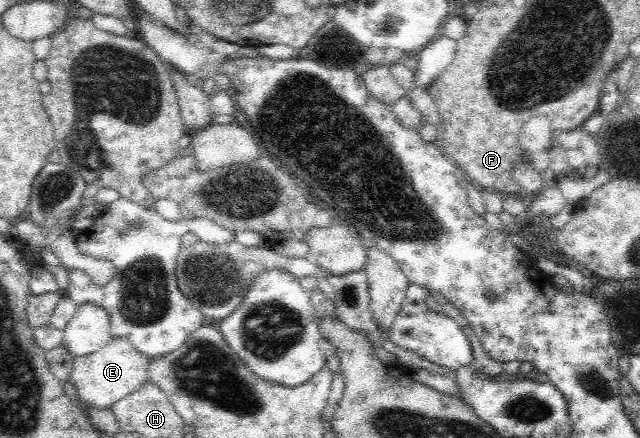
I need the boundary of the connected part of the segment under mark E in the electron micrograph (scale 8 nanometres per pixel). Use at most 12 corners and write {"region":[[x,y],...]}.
{"region":[[126,337],[74,359],[70,382],[107,409],[148,381]]}

